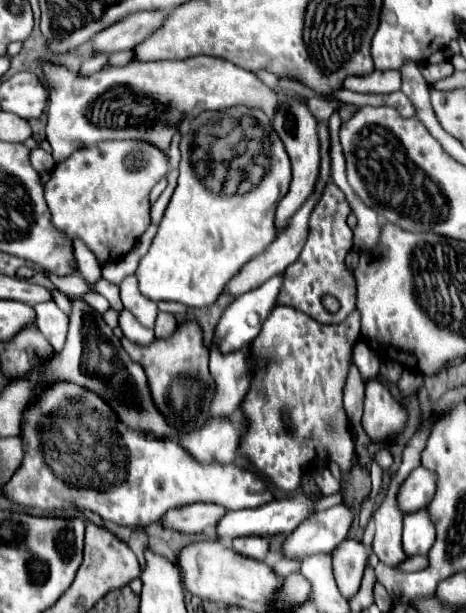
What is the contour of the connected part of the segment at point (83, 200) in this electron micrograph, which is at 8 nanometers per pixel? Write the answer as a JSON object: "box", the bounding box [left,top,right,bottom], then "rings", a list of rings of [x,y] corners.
{"box":[44,141,168,267],"rings":[[[104,141],[78,149],[66,161],[54,167],[48,183],[44,185],[44,197],[52,215],[52,225],[68,237],[70,243],[76,239],[84,241],[86,247],[96,255],[100,267],[116,263],[122,259],[136,243],[136,239],[150,225],[148,197],[152,187],[168,173],[168,157],[146,145],[146,143],[124,143],[124,141]]]}

